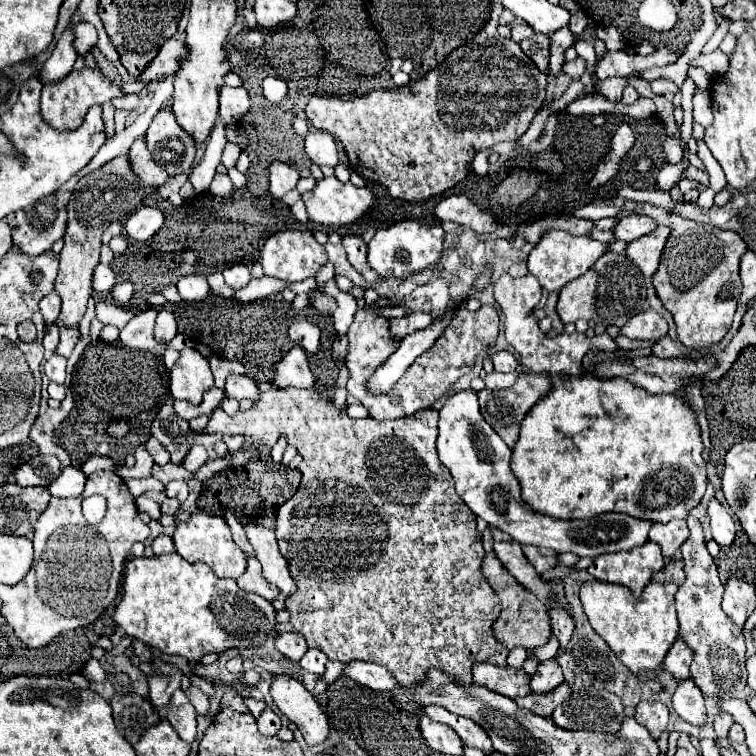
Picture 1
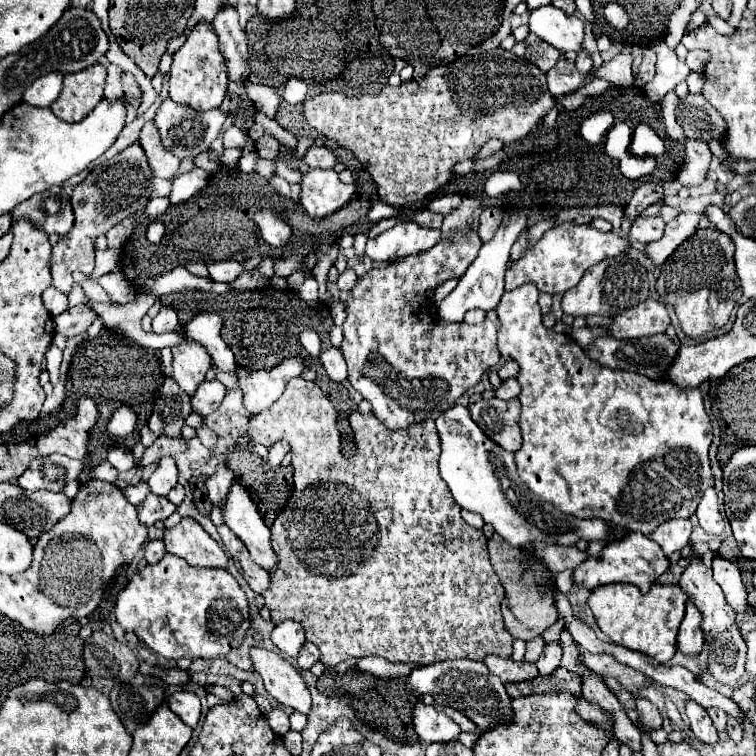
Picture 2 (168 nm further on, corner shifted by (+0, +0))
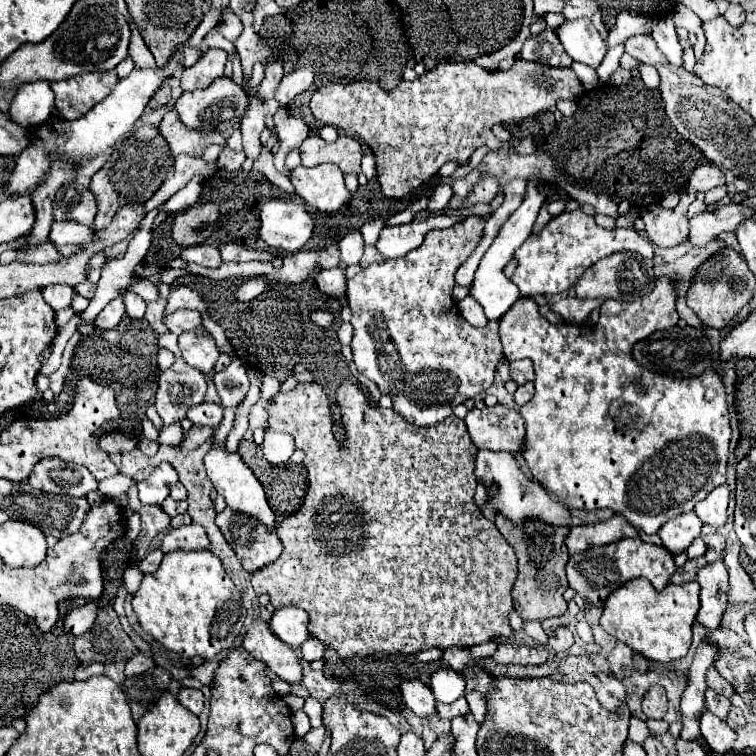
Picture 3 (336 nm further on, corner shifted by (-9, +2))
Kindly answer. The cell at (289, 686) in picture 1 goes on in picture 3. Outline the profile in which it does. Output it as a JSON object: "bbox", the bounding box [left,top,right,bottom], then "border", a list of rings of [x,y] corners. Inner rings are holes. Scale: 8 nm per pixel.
{"bbox":[242,621,302,685],"border":[[[256,621],[248,629],[242,645],[252,657],[266,663],[266,667],[272,669],[282,681],[290,685],[302,683],[302,665],[296,653],[292,647],[278,641],[264,621]]]}

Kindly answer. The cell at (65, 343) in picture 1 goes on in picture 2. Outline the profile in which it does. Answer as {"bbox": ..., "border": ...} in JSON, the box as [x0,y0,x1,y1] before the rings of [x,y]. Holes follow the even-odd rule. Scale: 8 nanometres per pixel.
{"bbox":[55,305,95,337],"border":[[[85,305],[69,307],[65,313],[55,317],[55,331],[63,337],[75,337],[79,333],[85,333],[95,319],[95,311],[91,311]]]}

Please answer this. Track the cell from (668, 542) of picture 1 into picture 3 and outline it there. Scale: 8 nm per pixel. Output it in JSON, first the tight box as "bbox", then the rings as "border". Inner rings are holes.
{"bbox":[658,513,702,555],"border":[[[686,513],[680,515],[678,519],[670,519],[668,523],[664,523],[658,535],[664,547],[676,555],[676,553],[684,553],[692,545],[692,541],[700,537],[700,529],[702,529],[702,521],[694,513]]]}

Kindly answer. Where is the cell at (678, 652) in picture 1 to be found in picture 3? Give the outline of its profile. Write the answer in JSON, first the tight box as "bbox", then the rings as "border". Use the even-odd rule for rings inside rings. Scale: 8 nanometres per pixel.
{"bbox":[696,561,728,631],"border":[[[714,561],[714,563],[708,563],[706,567],[702,567],[696,575],[696,581],[700,583],[700,611],[696,615],[696,623],[702,625],[704,629],[708,631],[716,631],[720,627],[720,619],[722,619],[722,613],[728,605],[728,599],[726,599],[726,591],[724,587],[728,587],[728,569],[722,561]]]}

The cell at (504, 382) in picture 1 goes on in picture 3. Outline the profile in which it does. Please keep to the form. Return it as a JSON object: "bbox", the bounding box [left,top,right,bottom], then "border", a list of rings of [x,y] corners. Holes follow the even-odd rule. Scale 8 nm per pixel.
{"bbox":[514,383,534,405],"border":[[[524,383],[524,385],[520,385],[520,387],[516,389],[514,401],[516,401],[518,405],[524,405],[526,401],[532,399],[532,395],[534,395],[534,385],[532,385],[532,383]]]}

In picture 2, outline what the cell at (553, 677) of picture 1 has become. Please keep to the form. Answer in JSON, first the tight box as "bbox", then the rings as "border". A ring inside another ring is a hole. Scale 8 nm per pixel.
{"bbox":[537,641,563,675],"border":[[[551,641],[545,645],[541,657],[537,659],[537,669],[539,669],[539,675],[551,675],[557,667],[559,667],[559,661],[561,661],[561,655],[563,655],[563,649],[557,641]]]}

